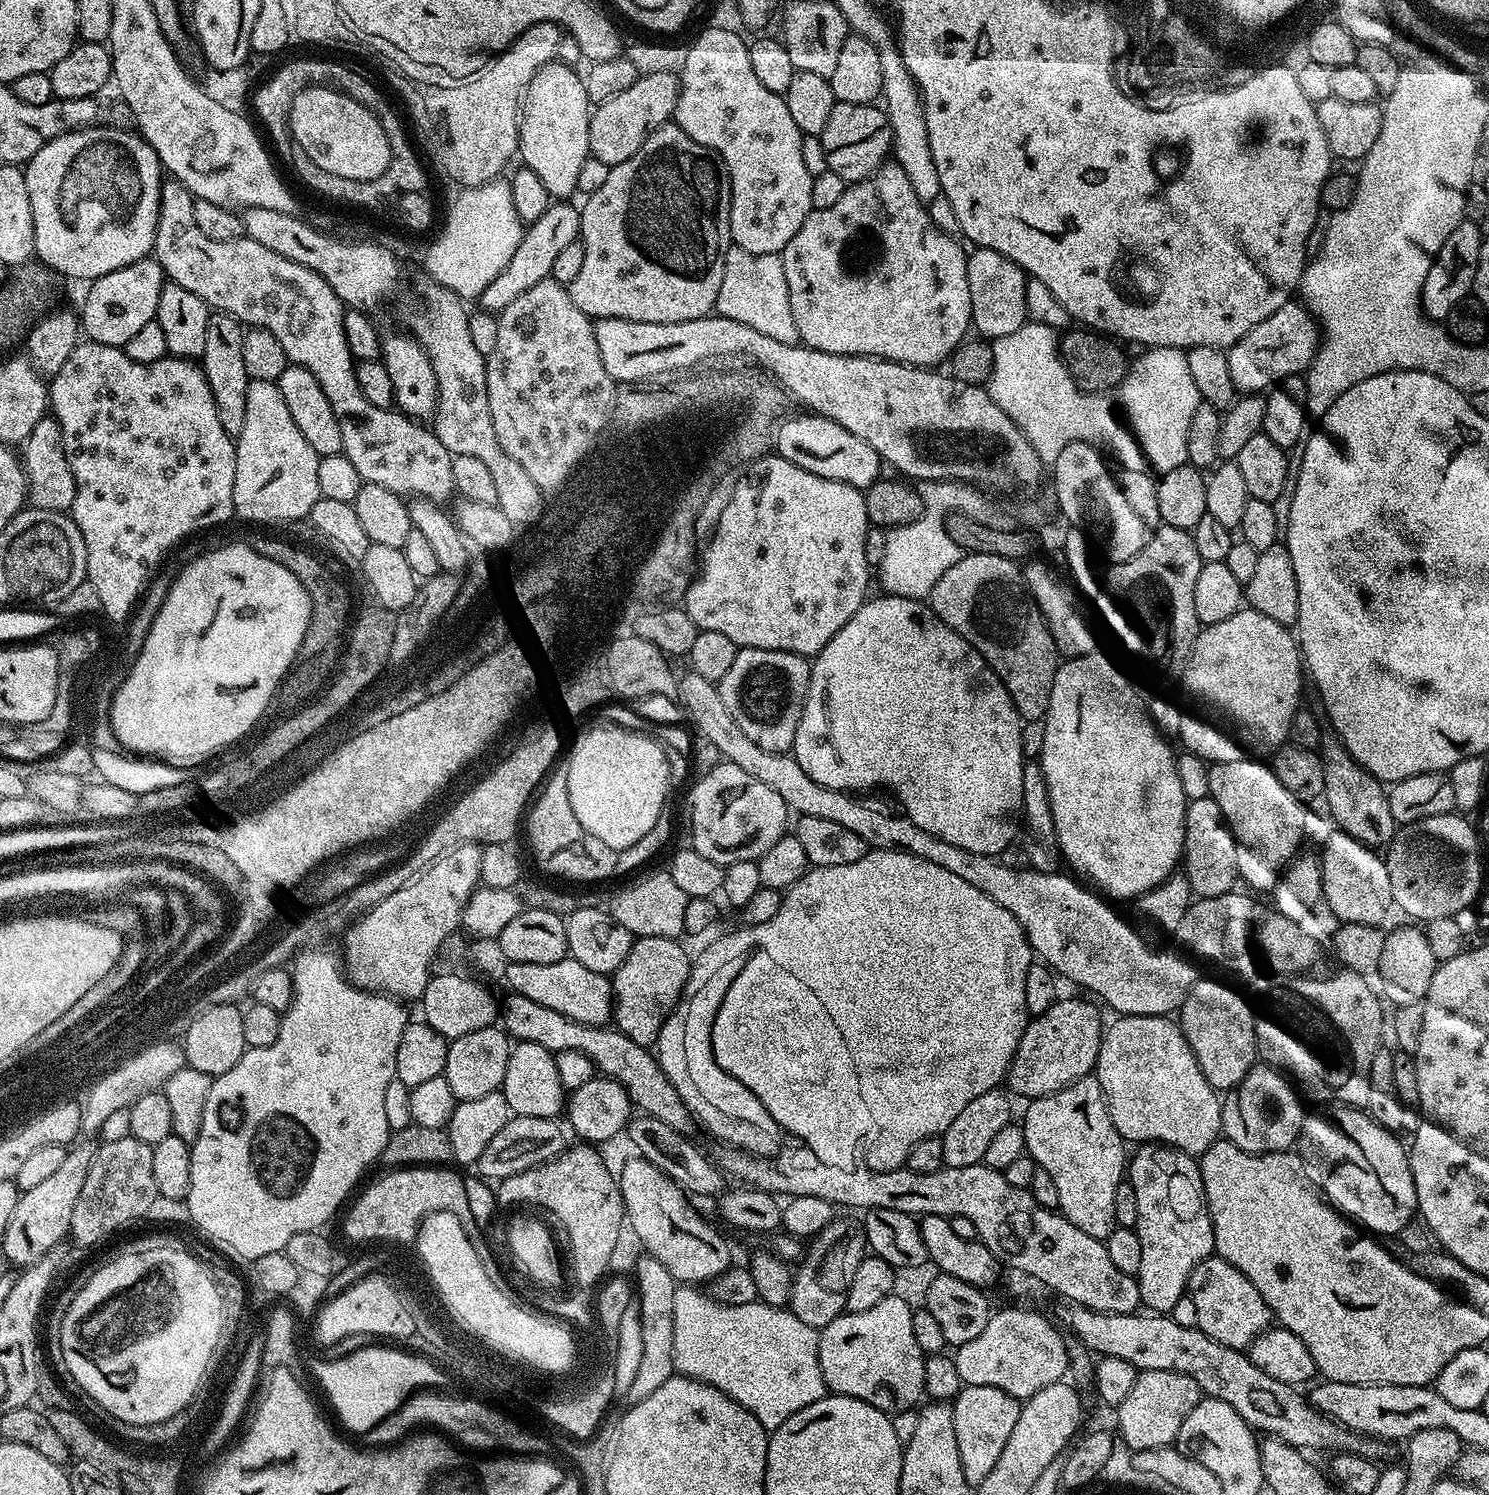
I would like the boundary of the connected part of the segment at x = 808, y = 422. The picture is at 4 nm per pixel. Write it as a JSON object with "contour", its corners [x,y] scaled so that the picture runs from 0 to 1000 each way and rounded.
{"contour":[[[541,277],[543,278],[530,278],[523,283],[520,290],[520,302],[526,306],[549,317],[552,320],[562,321],[578,328],[583,326],[588,321],[592,320],[592,308],[591,305],[579,293],[574,293],[571,288],[554,278]]]}

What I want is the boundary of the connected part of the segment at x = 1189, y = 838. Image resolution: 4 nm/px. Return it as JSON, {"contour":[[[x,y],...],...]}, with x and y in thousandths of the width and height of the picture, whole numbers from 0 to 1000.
{"contour":[[[813,532],[799,535],[797,539],[794,583],[799,590],[801,600],[807,602],[818,601],[828,596],[833,589],[830,561],[822,549],[821,542],[818,542],[818,536],[815,536]]]}

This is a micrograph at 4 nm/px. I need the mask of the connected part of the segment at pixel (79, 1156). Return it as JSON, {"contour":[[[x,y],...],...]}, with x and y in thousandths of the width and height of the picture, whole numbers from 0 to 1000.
{"contour":[[[61,767],[50,768],[44,770],[42,780],[39,780],[34,788],[31,788],[21,796],[14,797],[9,807],[9,812],[7,812],[7,820],[4,820],[4,825],[1,828],[3,840],[7,845],[13,847],[24,845],[31,838],[40,835],[40,832],[48,825],[50,807],[55,799],[55,793],[59,787],[59,780],[63,773]]]}

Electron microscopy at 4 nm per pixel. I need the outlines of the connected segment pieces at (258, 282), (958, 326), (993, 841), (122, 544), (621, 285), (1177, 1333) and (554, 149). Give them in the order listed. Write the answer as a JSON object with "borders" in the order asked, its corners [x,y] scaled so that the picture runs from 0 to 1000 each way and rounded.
{"borders":[[[[111,122],[107,127],[107,145],[103,167],[103,173],[109,178],[111,185],[116,190],[125,191],[128,197],[133,197],[133,199],[140,203],[140,207],[154,210],[165,218],[180,219],[181,223],[184,223],[184,226],[189,229],[189,234],[192,234],[194,241],[208,247],[208,250],[214,253],[214,258],[216,258],[216,264],[222,266],[223,274],[227,280],[227,285],[230,288],[230,304],[235,306],[235,309],[238,309],[238,314],[240,314],[244,323],[259,325],[259,328],[272,333],[303,335],[305,332],[304,304],[300,301],[300,298],[297,298],[297,296],[294,296],[292,288],[287,287],[287,289],[283,283],[268,274],[248,272],[243,261],[240,261],[240,241],[237,241],[232,231],[232,205],[228,201],[227,197],[222,194],[219,187],[211,181],[200,175],[195,175],[195,173],[184,170],[184,167],[179,167],[179,165],[175,165],[174,162],[166,159],[157,162],[144,162],[144,159],[138,159],[138,157],[136,157],[136,154],[133,154],[133,151],[130,148],[130,130],[123,124],[113,122]]],[[[594,108],[586,118],[570,122],[560,138],[547,140],[539,148],[539,154],[527,165],[525,173],[531,209],[542,232],[566,238],[600,241],[602,243],[631,245],[647,229],[653,219],[651,169],[641,157],[636,158],[629,153],[621,139],[621,134],[614,130],[608,114],[601,108]]],[[[596,397],[586,398],[581,401],[579,406],[555,429],[553,435],[545,442],[543,451],[543,464],[540,474],[537,476],[536,488],[533,491],[533,496],[531,501],[531,505],[535,506],[536,512],[555,527],[565,528],[578,528],[582,524],[602,524],[602,532],[607,535],[606,542],[609,544],[613,551],[618,552],[619,555],[628,557],[633,563],[639,563],[640,566],[646,566],[646,569],[651,569],[654,571],[660,573],[671,573],[671,570],[677,567],[677,564],[682,559],[682,553],[686,551],[686,518],[689,506],[688,506],[688,498],[685,496],[685,486],[686,482],[682,477],[681,470],[673,459],[673,456],[668,451],[668,448],[654,435],[651,429],[649,429],[638,419],[635,419],[626,409],[623,403],[598,399]]],[[[57,227],[51,231],[51,233],[44,239],[44,245],[34,252],[32,261],[34,276],[42,285],[42,296],[44,298],[44,309],[47,309],[47,314],[50,317],[51,330],[47,340],[47,344],[52,355],[55,355],[55,360],[58,363],[58,387],[63,389],[66,394],[67,409],[75,415],[85,415],[89,411],[95,397],[101,388],[99,379],[105,377],[118,363],[120,365],[124,360],[132,357],[134,353],[142,353],[150,348],[157,345],[157,314],[158,314],[158,296],[156,292],[149,288],[149,282],[146,282],[146,272],[144,272],[144,264],[141,264],[141,256],[138,256],[138,250],[134,243],[126,239],[111,239],[106,242],[96,243],[90,242],[83,235],[83,232],[77,233],[71,230],[64,230]]],[[[453,82],[445,84],[442,87],[431,95],[428,103],[426,106],[420,106],[420,108],[410,110],[407,116],[407,122],[402,127],[394,129],[393,136],[390,139],[390,159],[392,164],[392,172],[391,173],[391,181],[388,181],[388,186],[385,186],[384,190],[381,191],[383,199],[385,199],[385,205],[391,207],[396,213],[418,213],[426,215],[463,215],[466,213],[471,213],[476,211],[481,205],[483,191],[486,187],[486,171],[492,163],[490,157],[490,135],[492,134],[492,122],[489,118],[489,114],[486,112],[483,104],[466,95],[461,87],[456,86]]],[[[719,871],[713,873],[709,882],[715,889],[717,888],[717,890],[725,895],[731,904],[737,908],[754,908],[766,918],[786,916],[797,919],[797,922],[802,922],[802,924],[805,924],[809,934],[826,938],[826,940],[829,940],[829,943],[831,943],[831,946],[834,946],[835,951],[844,959],[857,961],[874,970],[882,969],[884,971],[891,973],[906,971],[918,977],[934,977],[932,976],[935,974],[936,967],[933,964],[907,958],[898,950],[884,943],[879,934],[873,932],[875,930],[872,928],[853,922],[853,919],[845,916],[845,914],[842,914],[833,902],[821,900],[815,898],[815,895],[807,892],[804,888],[791,887],[791,884],[788,884],[784,879],[766,880],[765,877],[744,878]]],[[[375,41],[364,44],[351,65],[348,104],[351,112],[364,119],[369,132],[381,132],[388,128],[388,114],[396,104],[395,79],[396,70],[394,66],[392,50],[386,45]]]]}

